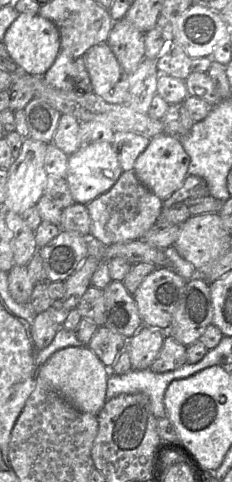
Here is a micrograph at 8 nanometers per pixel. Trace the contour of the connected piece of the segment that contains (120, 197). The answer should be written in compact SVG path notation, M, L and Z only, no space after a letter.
M128 170L122 171L116 183L86 207L90 217L89 240L93 245L109 246L142 239L160 218L162 200L139 181L133 170Z

